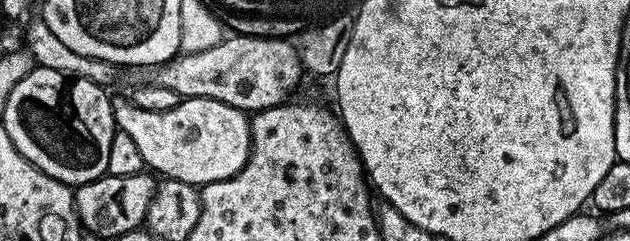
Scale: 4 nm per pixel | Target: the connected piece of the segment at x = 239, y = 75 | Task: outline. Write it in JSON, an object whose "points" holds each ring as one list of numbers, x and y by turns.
{"points":[[233,33,211,49,190,55,181,53,156,67,135,67,131,75,134,84,163,85,163,89,175,89,182,99,214,99,240,111,256,113,286,102,300,85,301,53,291,44,289,39,260,39]]}

